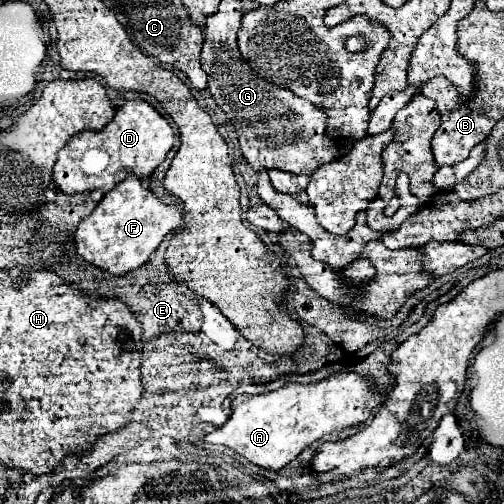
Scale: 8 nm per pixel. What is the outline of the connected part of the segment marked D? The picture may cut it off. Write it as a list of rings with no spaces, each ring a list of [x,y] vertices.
[[[131,100],[115,112],[103,132],[81,132],[81,136],[73,136],[67,146],[59,150],[59,160],[53,168],[55,188],[65,194],[91,190],[101,190],[107,194],[113,186],[125,180],[127,174],[121,174],[121,168],[137,178],[151,176],[153,170],[167,158],[173,142],[175,134],[169,122],[147,102]]]

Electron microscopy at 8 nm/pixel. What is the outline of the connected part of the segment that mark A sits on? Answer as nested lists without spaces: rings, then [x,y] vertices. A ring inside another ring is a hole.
[[[355,372],[335,374],[335,376],[331,376],[323,382],[307,384],[307,386],[285,384],[281,390],[275,390],[275,392],[257,394],[257,396],[245,396],[243,394],[243,396],[233,398],[229,420],[221,428],[217,428],[215,432],[207,434],[203,440],[209,442],[209,444],[221,444],[221,446],[231,448],[233,452],[237,452],[239,456],[243,456],[245,460],[249,460],[251,464],[255,464],[259,468],[279,472],[289,462],[293,462],[307,446],[321,440],[325,434],[341,432],[345,428],[353,428],[353,426],[365,422],[371,416],[373,408],[381,402],[383,402],[383,396],[373,392],[373,384],[369,384],[369,380],[365,376],[359,376]]]

